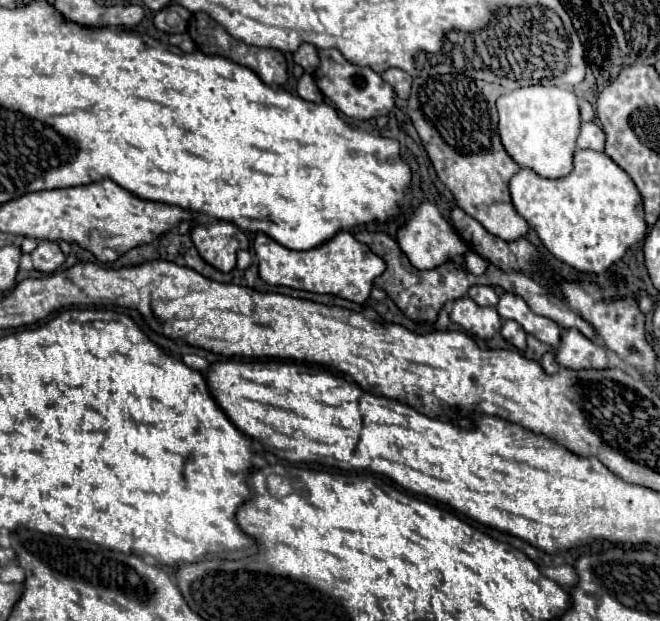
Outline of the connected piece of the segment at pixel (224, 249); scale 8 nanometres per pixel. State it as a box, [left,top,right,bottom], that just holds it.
[190,221,250,273]

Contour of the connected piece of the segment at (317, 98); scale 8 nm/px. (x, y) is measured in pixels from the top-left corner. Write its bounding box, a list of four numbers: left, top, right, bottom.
[298,75,324,103]

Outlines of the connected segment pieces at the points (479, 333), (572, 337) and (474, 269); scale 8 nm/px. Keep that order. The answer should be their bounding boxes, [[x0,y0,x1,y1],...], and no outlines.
[[450,297,502,339],[554,329,608,369],[464,251,488,275]]

